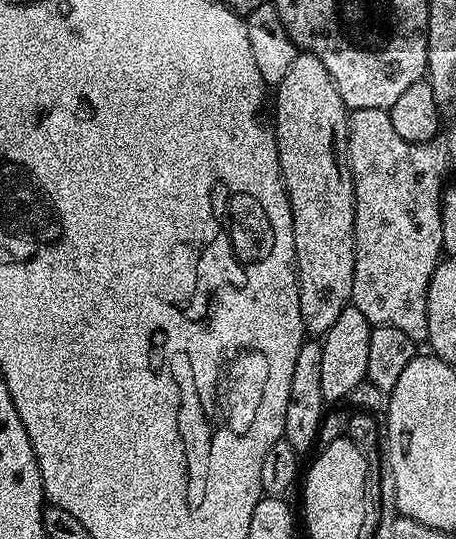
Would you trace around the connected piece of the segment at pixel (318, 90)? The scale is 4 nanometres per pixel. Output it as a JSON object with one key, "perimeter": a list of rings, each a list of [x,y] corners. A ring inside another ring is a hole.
{"perimeter":[[[304,51],[298,52],[291,69],[275,87],[277,93],[277,125],[275,124],[275,136],[277,138],[277,150],[279,151],[279,163],[281,164],[281,177],[285,181],[285,190],[289,196],[289,206],[293,216],[293,238],[295,239],[295,259],[297,260],[297,286],[299,287],[299,311],[305,324],[305,332],[309,335],[323,335],[339,319],[339,311],[343,311],[351,304],[353,299],[353,276],[355,275],[355,247],[353,246],[353,224],[355,223],[355,199],[353,198],[353,176],[349,166],[349,113],[346,110],[343,99],[339,99],[339,91],[327,75],[327,67],[315,59],[315,55]]]}

